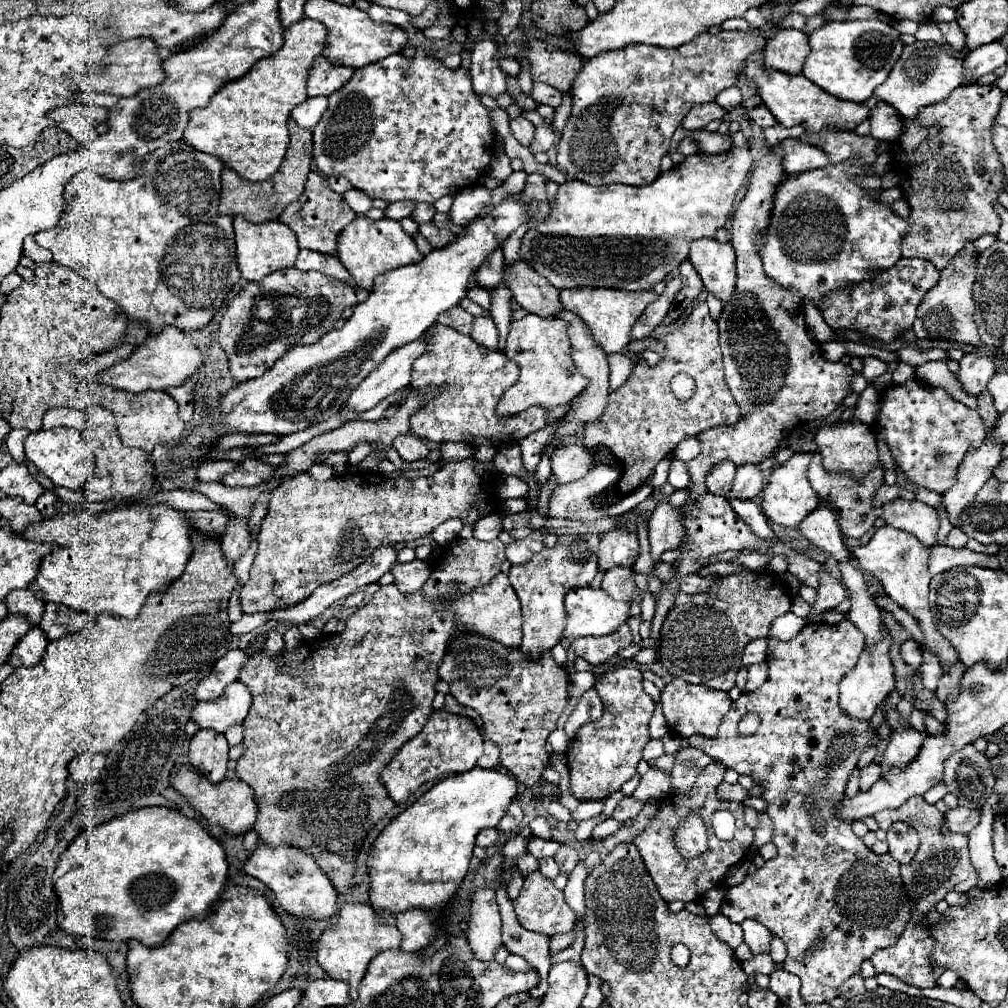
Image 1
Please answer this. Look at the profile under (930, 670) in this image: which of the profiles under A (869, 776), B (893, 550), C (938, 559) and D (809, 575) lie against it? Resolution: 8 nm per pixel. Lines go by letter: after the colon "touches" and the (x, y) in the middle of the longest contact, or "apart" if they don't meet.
A: apart
B: touches (937, 656)
C: apart
D: apart

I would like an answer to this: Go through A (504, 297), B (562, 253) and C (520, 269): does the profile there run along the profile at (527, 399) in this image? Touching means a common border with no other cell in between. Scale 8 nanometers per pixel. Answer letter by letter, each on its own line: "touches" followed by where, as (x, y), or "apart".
A: touches (507, 335)
B: apart
C: touches (542, 317)

